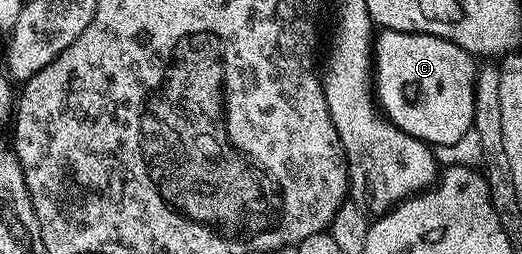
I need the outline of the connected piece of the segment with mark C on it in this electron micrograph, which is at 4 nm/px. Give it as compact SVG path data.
M382 29L377 34L372 53L376 101L386 120L397 129L431 147L454 145L471 132L476 72L476 61L471 54L443 37L397 33L394 29Z

